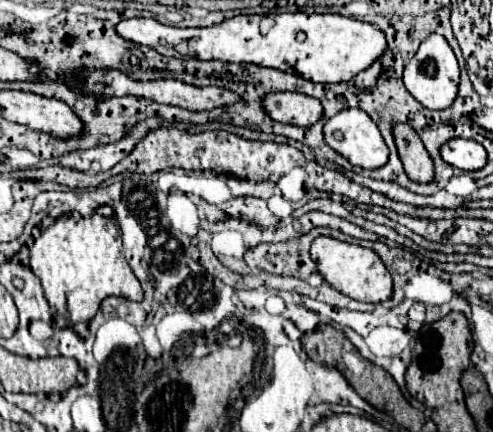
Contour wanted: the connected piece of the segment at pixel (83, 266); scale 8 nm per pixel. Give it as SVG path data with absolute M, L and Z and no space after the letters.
M73 215L57 219L51 227L47 227L39 239L35 239L31 247L31 271L41 279L45 299L49 301L49 307L57 314L67 317L71 323L79 321L91 321L93 315L97 313L101 301L109 295L115 297L125 297L131 301L141 301L143 299L143 289L131 271L127 259L121 253L121 231L119 227L101 217L101 215L91 215L91 217L81 217L75 219Z

